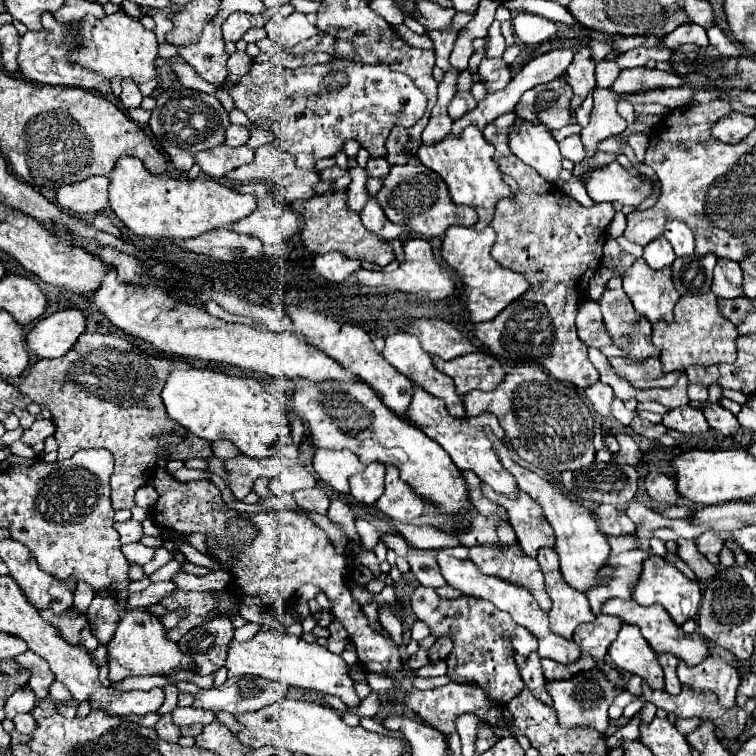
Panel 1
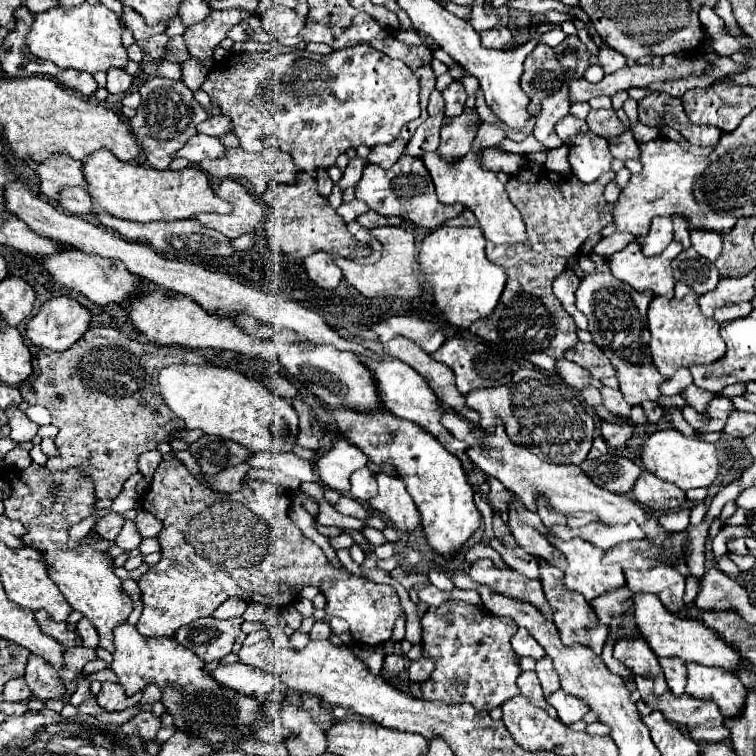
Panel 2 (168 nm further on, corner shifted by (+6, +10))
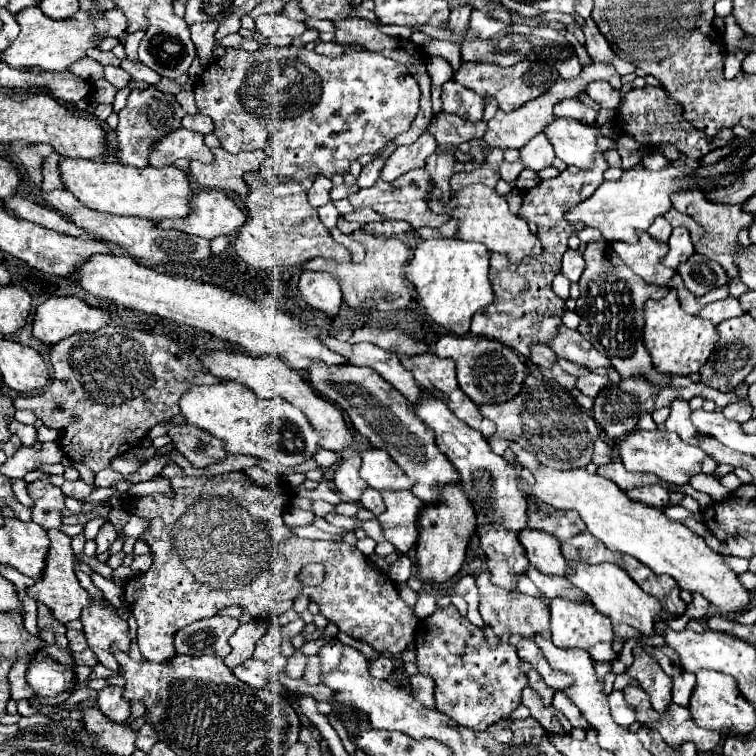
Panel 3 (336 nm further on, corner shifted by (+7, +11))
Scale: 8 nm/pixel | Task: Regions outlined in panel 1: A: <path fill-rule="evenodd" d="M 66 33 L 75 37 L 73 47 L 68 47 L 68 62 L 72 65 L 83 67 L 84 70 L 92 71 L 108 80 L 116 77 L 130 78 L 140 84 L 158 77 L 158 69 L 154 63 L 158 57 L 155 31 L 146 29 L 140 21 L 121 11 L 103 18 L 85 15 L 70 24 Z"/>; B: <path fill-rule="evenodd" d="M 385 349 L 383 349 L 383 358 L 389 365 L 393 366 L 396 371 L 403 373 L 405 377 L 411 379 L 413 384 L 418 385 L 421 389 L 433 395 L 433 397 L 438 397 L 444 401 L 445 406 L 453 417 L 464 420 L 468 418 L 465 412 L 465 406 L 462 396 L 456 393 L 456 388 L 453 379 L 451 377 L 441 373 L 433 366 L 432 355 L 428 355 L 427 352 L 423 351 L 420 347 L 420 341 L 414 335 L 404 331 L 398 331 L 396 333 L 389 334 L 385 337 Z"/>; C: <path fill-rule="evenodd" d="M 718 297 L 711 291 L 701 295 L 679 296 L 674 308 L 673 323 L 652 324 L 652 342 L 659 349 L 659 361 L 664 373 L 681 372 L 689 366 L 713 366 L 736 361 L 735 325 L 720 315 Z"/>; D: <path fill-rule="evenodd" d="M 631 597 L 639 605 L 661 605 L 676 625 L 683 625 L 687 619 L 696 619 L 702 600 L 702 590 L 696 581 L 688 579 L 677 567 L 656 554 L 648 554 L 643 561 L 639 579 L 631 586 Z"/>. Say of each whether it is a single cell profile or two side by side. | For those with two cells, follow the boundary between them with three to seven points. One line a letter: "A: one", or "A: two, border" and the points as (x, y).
A: one
B: one
C: one
D: one

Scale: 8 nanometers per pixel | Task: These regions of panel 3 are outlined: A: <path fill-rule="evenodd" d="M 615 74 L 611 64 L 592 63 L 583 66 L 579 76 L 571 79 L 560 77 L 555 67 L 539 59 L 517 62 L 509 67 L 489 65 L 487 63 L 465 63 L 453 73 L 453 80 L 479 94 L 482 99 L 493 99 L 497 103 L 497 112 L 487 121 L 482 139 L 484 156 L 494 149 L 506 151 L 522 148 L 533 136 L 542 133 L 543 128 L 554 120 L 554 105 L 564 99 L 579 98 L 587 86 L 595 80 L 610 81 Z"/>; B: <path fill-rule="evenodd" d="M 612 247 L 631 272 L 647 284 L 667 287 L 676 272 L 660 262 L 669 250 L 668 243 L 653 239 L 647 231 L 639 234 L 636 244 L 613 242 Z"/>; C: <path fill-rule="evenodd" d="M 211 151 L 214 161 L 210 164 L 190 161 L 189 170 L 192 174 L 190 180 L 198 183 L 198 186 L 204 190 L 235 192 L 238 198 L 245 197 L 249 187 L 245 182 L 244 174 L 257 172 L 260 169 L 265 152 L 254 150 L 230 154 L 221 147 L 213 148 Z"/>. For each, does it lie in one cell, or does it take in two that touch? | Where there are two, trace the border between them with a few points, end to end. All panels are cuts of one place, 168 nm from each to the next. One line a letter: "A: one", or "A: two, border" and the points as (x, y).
A: two, border (560, 78), (545, 91), (525, 101), (516, 109), (510, 111), (497, 109)
B: one
C: one

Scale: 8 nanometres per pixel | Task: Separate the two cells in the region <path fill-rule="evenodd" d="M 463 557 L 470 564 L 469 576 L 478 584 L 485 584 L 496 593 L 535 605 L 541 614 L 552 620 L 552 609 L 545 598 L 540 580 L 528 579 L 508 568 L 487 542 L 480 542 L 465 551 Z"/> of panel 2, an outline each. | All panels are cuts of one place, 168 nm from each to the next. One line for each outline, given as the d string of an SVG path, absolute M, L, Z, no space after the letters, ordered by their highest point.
M482 541L469 547L464 554L463 557L465 557L465 561L469 564L473 564L477 559L489 558L495 562L496 566L500 566L500 568L508 568L506 563L501 560L501 556L499 556L492 547L488 547L487 542Z
M489 558L477 559L470 564L469 576L478 584L485 584L496 593L535 605L541 614L552 620L552 609L545 598L540 580L528 579L511 568L500 568Z

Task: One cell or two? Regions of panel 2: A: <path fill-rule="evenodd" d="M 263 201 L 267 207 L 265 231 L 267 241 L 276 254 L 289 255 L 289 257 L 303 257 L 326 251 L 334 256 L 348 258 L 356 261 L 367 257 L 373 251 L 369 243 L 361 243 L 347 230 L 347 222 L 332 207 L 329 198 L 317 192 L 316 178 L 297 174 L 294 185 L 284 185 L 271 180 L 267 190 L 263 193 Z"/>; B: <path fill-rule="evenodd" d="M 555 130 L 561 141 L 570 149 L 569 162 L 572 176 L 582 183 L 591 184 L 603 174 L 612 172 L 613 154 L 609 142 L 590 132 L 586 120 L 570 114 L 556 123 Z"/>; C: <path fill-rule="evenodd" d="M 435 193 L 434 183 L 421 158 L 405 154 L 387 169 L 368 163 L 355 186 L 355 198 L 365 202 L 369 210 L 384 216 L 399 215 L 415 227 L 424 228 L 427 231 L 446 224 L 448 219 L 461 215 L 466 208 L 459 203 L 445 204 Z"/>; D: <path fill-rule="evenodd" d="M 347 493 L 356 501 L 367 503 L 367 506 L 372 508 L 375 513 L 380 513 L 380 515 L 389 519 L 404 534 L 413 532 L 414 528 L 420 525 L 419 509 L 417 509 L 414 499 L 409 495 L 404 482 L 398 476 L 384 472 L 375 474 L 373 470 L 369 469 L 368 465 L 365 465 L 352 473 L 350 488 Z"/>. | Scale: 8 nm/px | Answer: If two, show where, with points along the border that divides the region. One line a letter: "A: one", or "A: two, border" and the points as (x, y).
A: one
B: two, border (589, 132), (577, 134), (568, 145)
C: one
D: two, border (376, 474), (376, 495), (367, 503)

